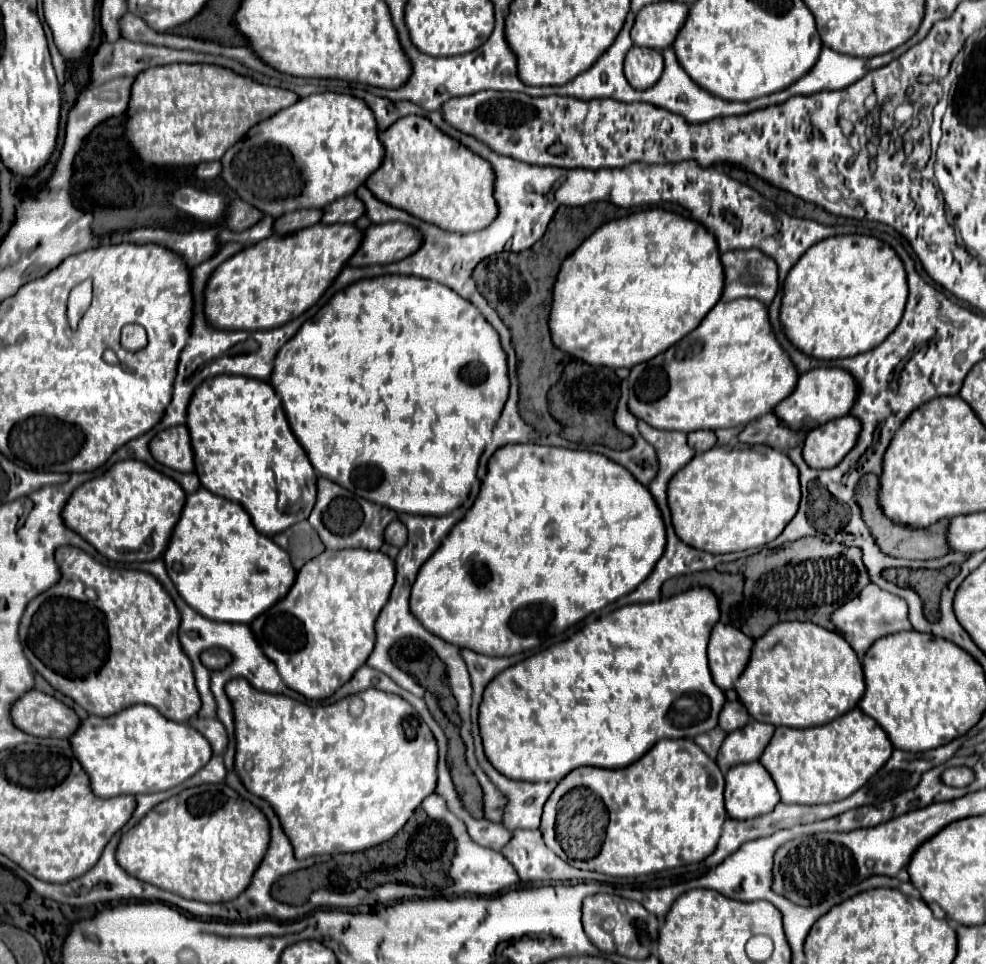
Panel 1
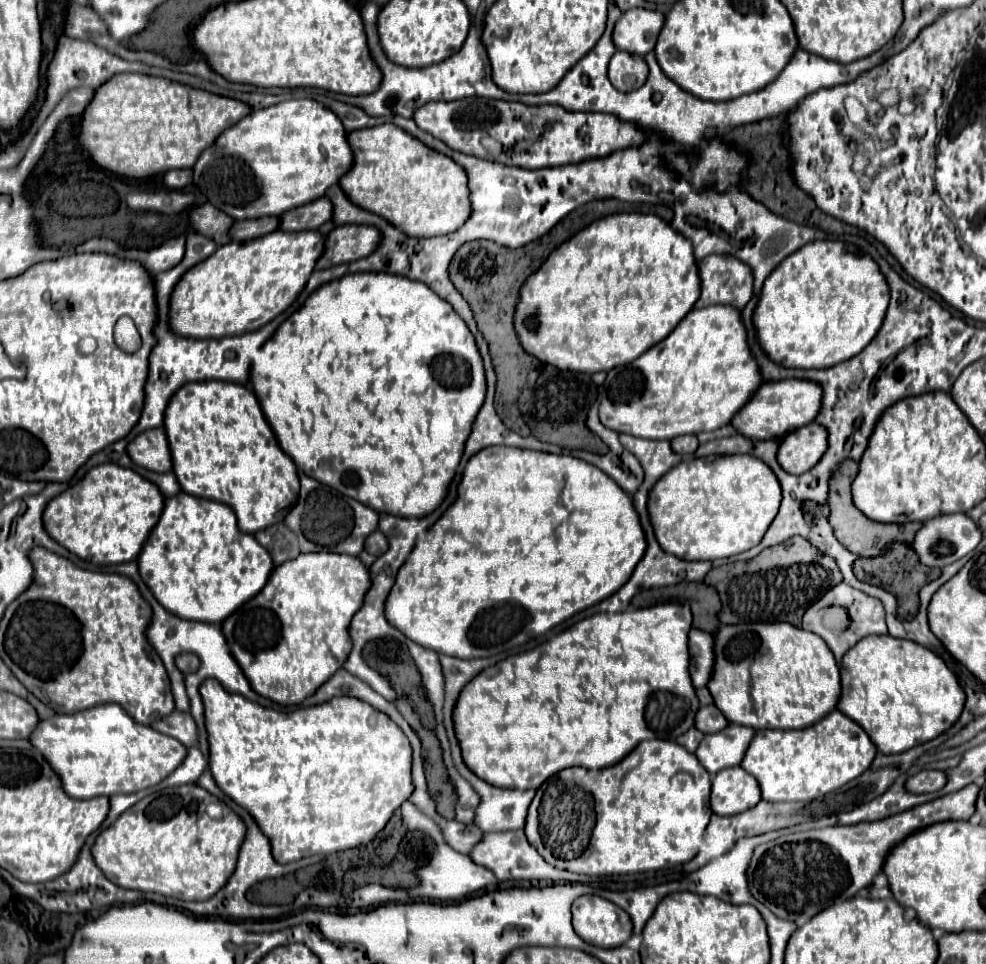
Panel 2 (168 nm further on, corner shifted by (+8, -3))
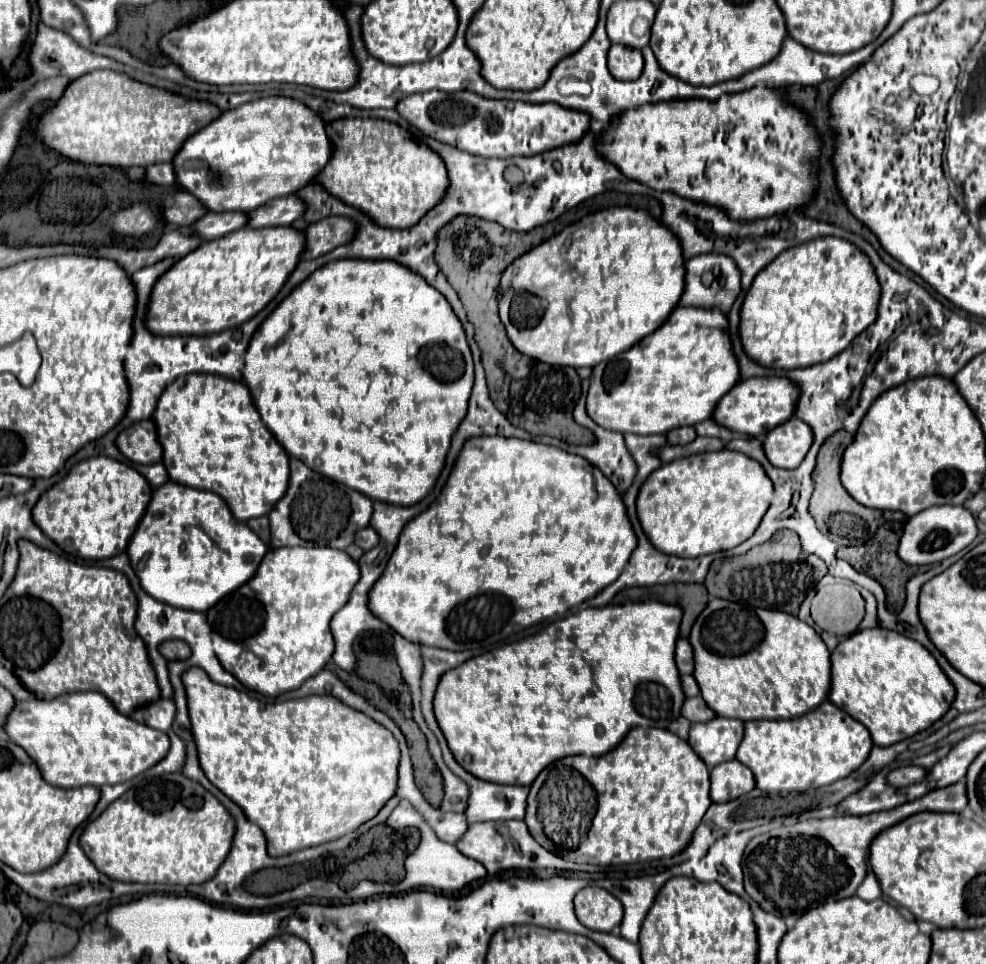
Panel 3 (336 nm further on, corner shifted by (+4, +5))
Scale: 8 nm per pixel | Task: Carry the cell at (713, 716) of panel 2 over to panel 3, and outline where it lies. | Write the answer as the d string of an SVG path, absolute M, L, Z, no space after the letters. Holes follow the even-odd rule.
M696 696L696 698L686 698L684 702L686 702L686 704L684 704L684 710L680 710L680 712L682 712L682 716L688 718L690 722L708 722L710 718L716 716L716 714L706 706L706 702L704 702L700 696Z

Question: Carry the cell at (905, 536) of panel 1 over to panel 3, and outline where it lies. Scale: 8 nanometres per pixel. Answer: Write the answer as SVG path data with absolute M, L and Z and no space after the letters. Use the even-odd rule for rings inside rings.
M838 430L838 434L832 434L832 438L828 438L824 442L824 446L818 452L816 458L816 470L812 472L812 480L814 480L814 492L810 498L810 506L808 512L812 514L812 518L816 520L816 526L822 534L828 534L828 538L832 538L832 542L836 542L838 546L856 546L856 544L864 544L868 538L874 536L876 528L888 520L894 518L894 512L884 512L884 510L872 510L872 508L864 508L860 506L840 484L840 456L846 450L846 446L852 442L852 434L848 434L846 430Z

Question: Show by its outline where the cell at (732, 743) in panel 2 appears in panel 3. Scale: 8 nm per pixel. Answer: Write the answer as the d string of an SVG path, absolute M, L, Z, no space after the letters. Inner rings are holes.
M712 718L690 726L688 744L712 770L720 762L728 762L736 756L736 750L744 736L742 720L734 718Z

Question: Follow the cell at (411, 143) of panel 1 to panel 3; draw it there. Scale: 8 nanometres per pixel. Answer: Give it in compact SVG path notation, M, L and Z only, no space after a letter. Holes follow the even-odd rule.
M340 118L328 122L326 130L332 138L332 158L320 172L320 178L314 178L314 182L320 182L324 190L328 190L328 194L332 194L334 198L342 198L342 202L346 202L348 206L368 214L372 222L378 222L378 226L410 228L444 196L448 174L442 158L436 152L428 150L424 142L412 140L412 136L402 126L376 118Z

